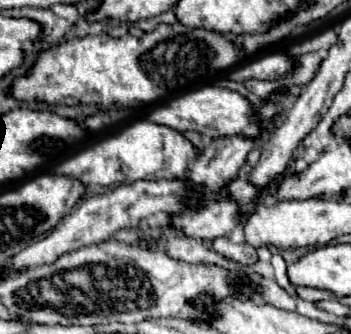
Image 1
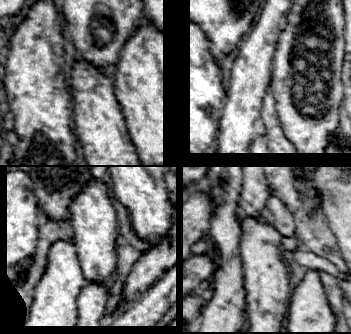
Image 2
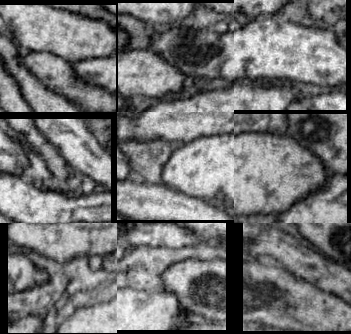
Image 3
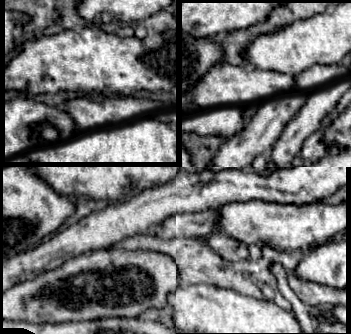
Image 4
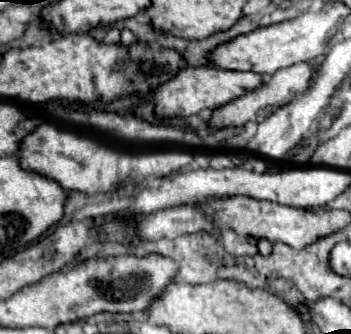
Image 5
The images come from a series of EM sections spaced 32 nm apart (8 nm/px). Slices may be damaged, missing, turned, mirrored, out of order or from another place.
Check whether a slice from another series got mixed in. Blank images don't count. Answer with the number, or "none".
none

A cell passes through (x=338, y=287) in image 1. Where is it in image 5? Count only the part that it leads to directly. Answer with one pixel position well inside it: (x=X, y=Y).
(x=350, y=259)

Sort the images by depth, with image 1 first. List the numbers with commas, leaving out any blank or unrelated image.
1, 2, 4, 3, 5

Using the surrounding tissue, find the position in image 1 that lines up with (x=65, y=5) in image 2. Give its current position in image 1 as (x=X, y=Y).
(x=18, y=113)

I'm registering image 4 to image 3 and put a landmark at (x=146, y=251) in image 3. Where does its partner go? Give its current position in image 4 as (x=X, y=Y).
(x=186, y=243)

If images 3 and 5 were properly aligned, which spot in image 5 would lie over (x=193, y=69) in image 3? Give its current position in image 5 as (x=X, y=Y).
(x=151, y=88)

